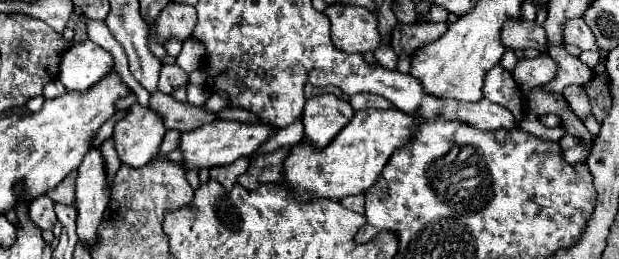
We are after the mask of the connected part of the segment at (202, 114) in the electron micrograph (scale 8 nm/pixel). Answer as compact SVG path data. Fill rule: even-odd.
M159 91L151 95L149 107L157 111L159 117L163 117L163 123L167 125L167 129L177 129L181 133L193 131L215 119L215 115L205 111L203 107L193 107L189 103L177 103L171 95L165 95Z

